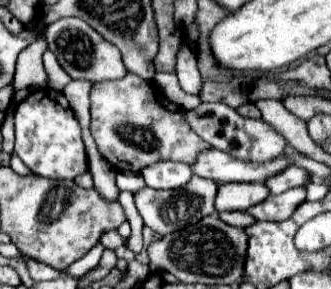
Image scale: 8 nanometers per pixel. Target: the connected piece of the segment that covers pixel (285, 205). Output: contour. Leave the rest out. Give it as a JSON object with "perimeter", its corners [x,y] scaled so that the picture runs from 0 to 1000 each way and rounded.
{"perimeter":[[[888,651],[876,664],[840,671],[840,678],[810,678],[798,699],[749,720],[743,734],[761,740],[773,761],[816,761],[816,768],[846,768],[882,747],[888,720],[924,692],[924,651]]]}

